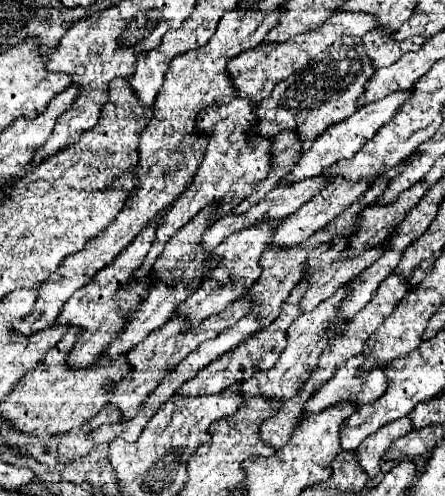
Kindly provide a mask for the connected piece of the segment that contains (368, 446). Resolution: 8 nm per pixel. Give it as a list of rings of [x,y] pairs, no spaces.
[[[404,416],[402,420],[394,420],[386,426],[382,426],[376,434],[368,436],[360,446],[358,446],[358,458],[362,468],[374,478],[380,472],[380,464],[382,464],[382,456],[384,452],[390,448],[392,440],[404,436],[406,432],[412,430],[412,420],[408,416]]]

